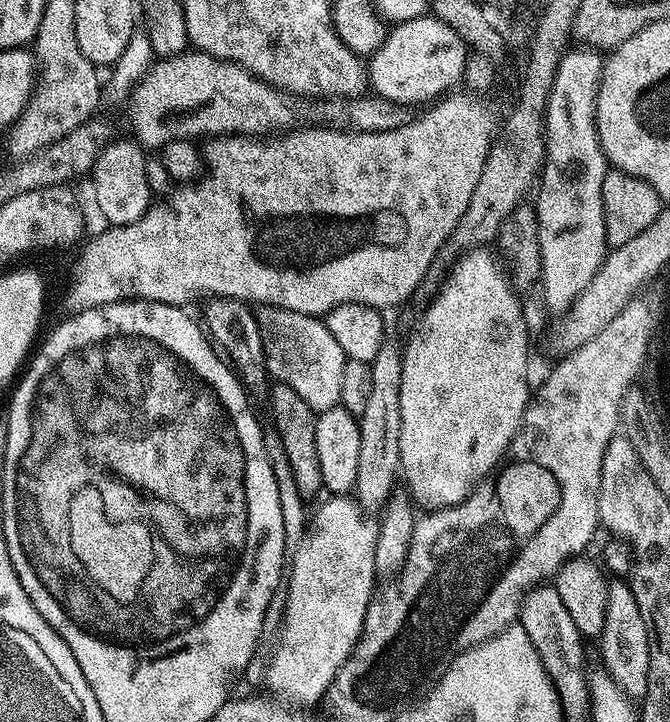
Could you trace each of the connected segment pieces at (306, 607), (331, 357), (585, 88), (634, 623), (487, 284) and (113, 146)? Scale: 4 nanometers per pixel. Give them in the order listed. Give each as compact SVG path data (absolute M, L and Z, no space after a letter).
M332 494L329 500L317 510L304 532L304 537L296 544L296 553L291 553L290 567L286 572L286 608L284 620L278 631L280 645L266 660L266 687L281 701L292 706L316 704L325 699L330 682L338 670L350 658L366 618L368 603L372 601L378 584L374 566L374 542L377 521L372 520L367 511L348 494Z
M264 306L256 312L256 321L262 334L264 364L269 377L277 384L290 386L290 390L294 390L294 394L318 414L337 407L342 394L342 370L346 357L323 319Z
M587 46L574 48L565 51L560 59L544 111L544 167L538 177L534 201L540 247L538 284L544 287L545 306L556 312L554 314L568 311L598 274L610 251L602 206L602 182L610 165L596 129L596 96L600 92L602 56Z
M620 578L609 579L607 583L605 624L598 637L600 656L604 659L603 671L611 676L629 700L640 702L648 689L650 670L650 638L646 622L642 622L642 610L638 610L638 602L634 602L631 583Z
M483 247L465 252L455 261L456 264L448 272L440 293L424 308L424 313L416 320L412 333L408 336L408 345L402 348L402 378L400 379L400 413L402 414L402 430L398 438L400 447L400 472L406 485L406 491L412 498L413 505L424 510L452 508L461 504L472 491L491 474L506 454L510 442L520 429L524 412L528 408L530 387L528 388L528 320L524 317L524 308L518 297L512 293L513 285L506 275L505 269Z
M135 139L116 140L104 145L92 163L90 181L92 192L96 195L96 208L108 219L109 225L129 224L142 214L153 203L154 193L146 182L146 152Z

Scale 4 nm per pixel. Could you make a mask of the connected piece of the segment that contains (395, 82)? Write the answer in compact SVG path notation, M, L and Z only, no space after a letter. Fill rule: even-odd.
M425 14L410 18L395 25L367 61L371 91L390 102L427 105L461 83L469 53L468 45L458 38L456 29L446 26L437 16Z

